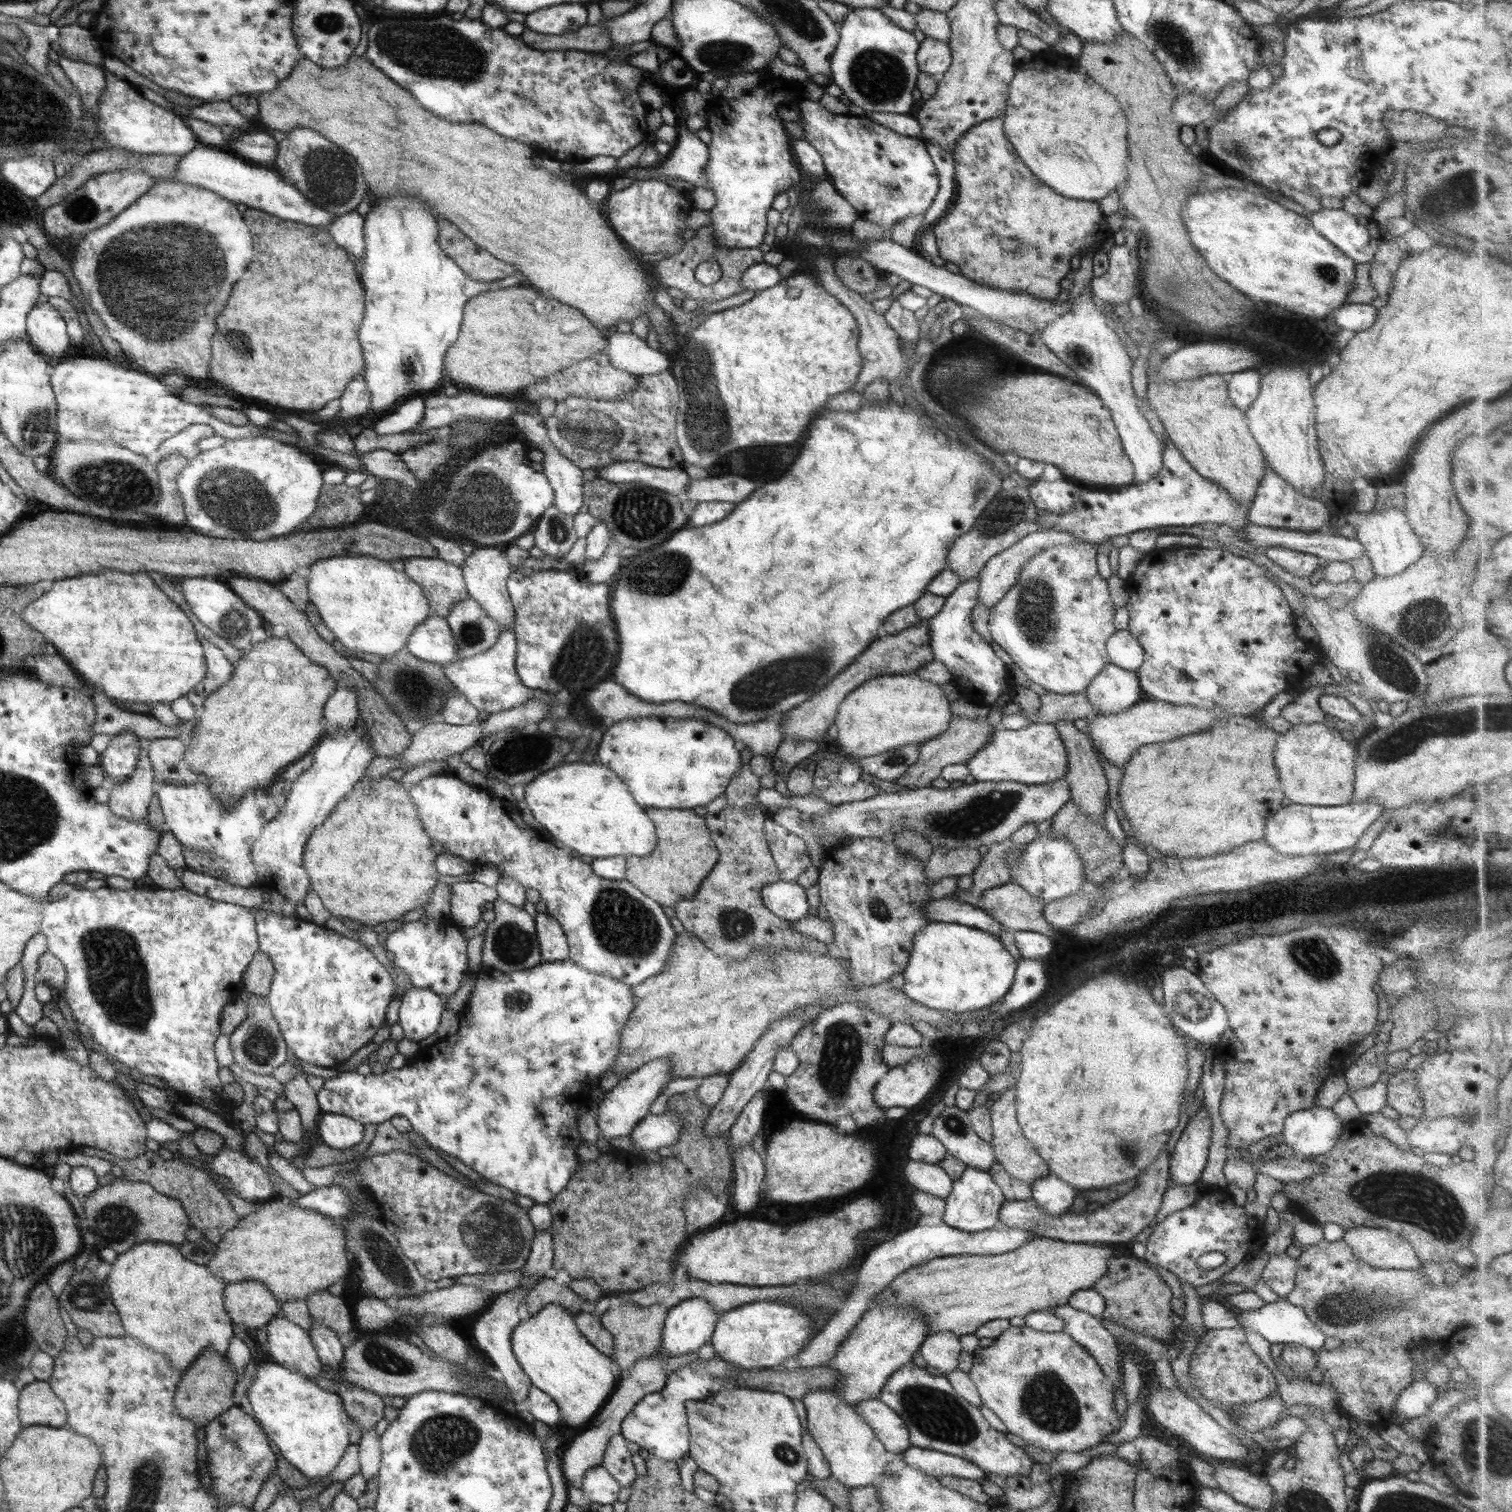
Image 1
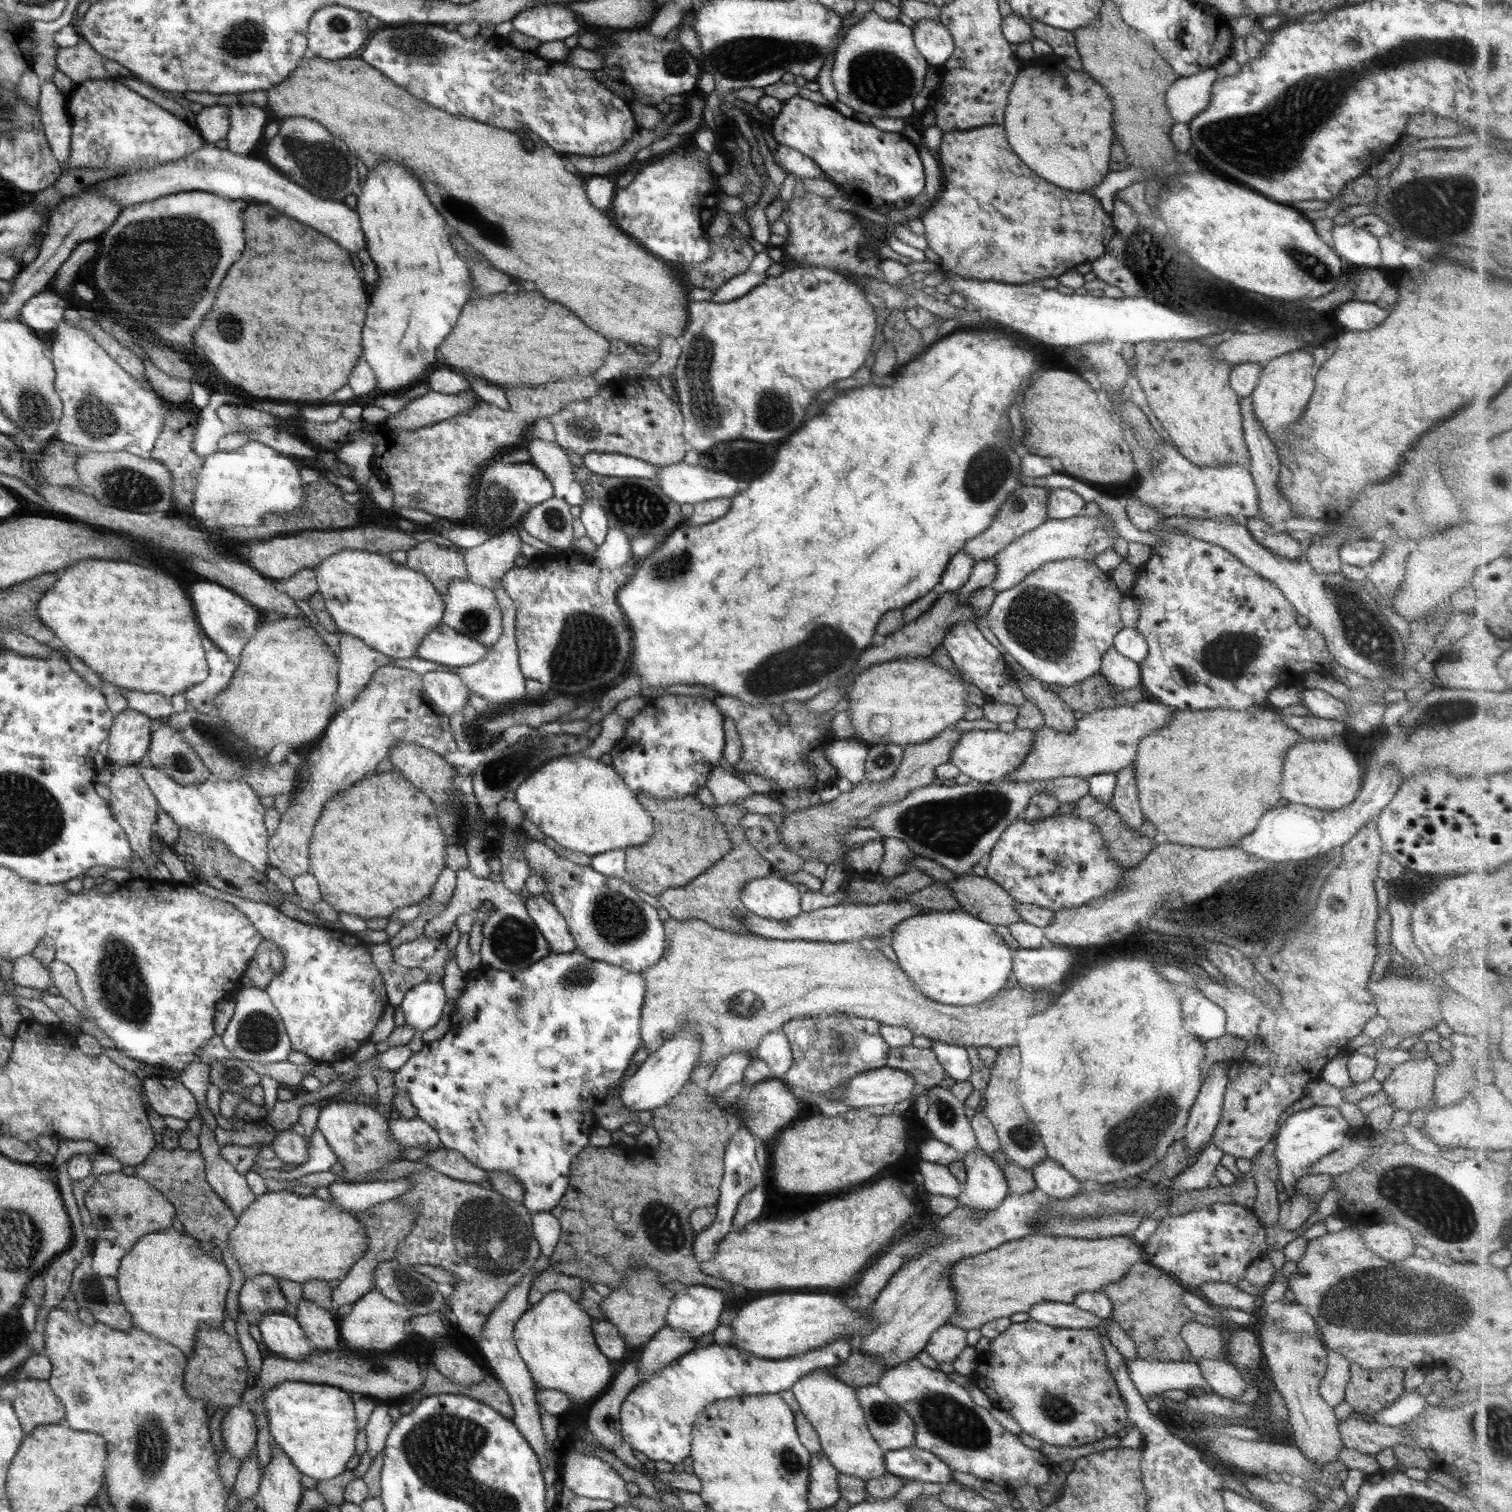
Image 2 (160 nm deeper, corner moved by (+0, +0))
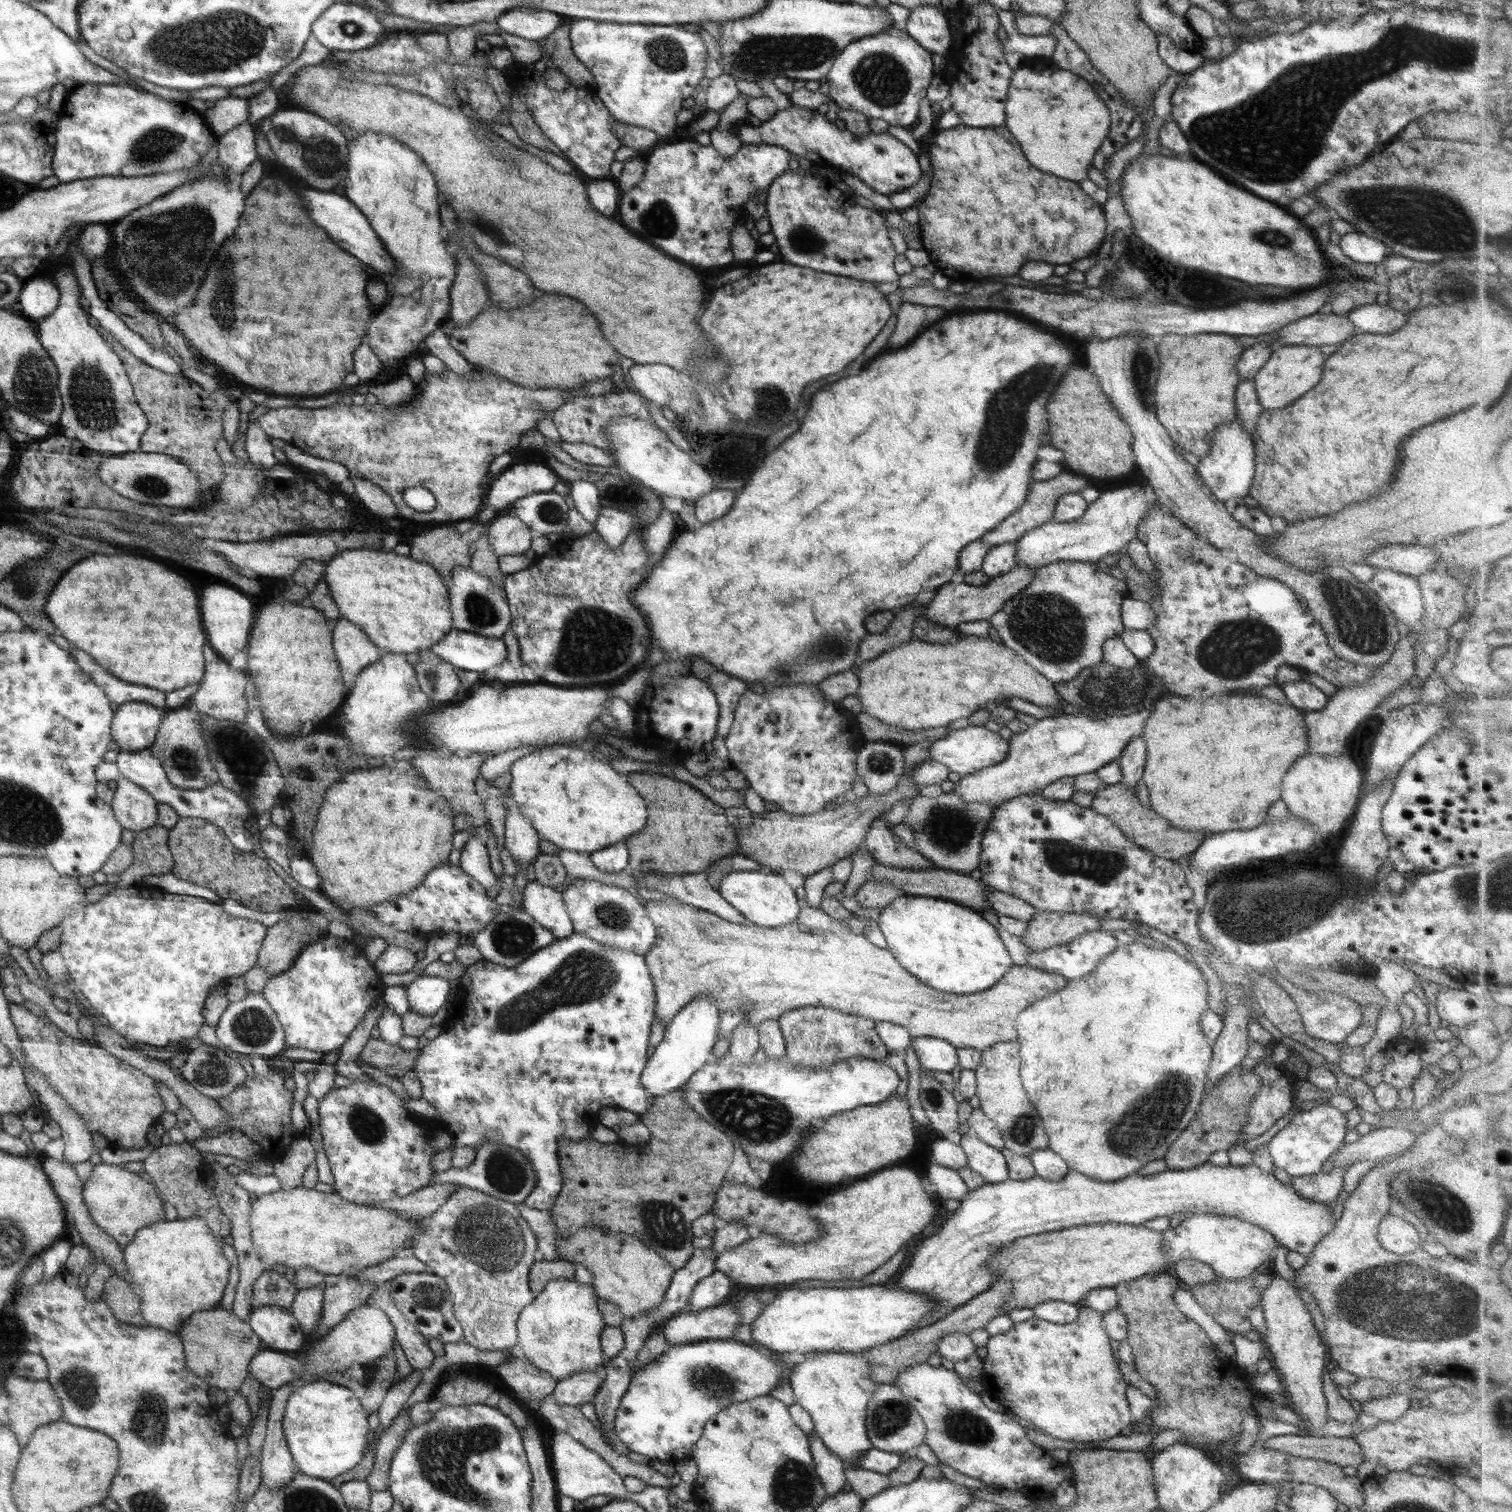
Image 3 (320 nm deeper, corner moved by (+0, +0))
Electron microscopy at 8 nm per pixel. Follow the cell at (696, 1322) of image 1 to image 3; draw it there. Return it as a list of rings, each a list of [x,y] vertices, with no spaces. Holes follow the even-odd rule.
[[[715,1270],[694,1287],[688,1306],[682,1313],[697,1313],[726,1302],[732,1292],[732,1284],[728,1275]]]

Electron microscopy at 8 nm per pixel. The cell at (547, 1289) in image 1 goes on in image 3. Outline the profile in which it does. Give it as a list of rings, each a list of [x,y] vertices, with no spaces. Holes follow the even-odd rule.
[[[562,1259],[542,1260],[533,1264],[529,1272],[530,1288],[535,1293],[542,1292],[542,1289],[551,1280],[561,1278],[574,1279],[575,1263]]]

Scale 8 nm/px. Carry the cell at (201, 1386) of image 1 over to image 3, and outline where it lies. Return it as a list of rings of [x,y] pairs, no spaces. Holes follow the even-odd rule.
[[[224,1307],[198,1311],[180,1326],[177,1335],[184,1343],[185,1360],[194,1376],[201,1377],[211,1387],[219,1390],[240,1390],[240,1384],[248,1376],[248,1362],[260,1351],[261,1337],[246,1320]]]

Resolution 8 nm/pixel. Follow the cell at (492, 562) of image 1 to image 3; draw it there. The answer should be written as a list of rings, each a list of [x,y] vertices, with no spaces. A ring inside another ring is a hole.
[[[512,511],[494,516],[488,524],[488,541],[498,557],[528,554],[532,538],[533,530]]]

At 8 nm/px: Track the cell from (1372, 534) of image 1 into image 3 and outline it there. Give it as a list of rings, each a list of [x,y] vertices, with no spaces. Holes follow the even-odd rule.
[[[1377,569],[1368,583],[1388,605],[1394,616],[1410,628],[1417,628],[1425,617],[1423,596],[1417,578],[1388,569]]]

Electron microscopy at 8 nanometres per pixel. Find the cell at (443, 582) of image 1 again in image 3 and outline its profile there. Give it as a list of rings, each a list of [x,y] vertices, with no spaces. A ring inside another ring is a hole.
[[[454,523],[434,524],[423,533],[409,541],[409,555],[414,560],[433,565],[446,580],[451,577],[454,567],[468,567],[472,562],[469,542],[458,533]]]

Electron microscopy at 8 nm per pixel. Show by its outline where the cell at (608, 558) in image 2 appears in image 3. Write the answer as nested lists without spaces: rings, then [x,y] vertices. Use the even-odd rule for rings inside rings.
[[[601,507],[593,525],[610,548],[618,548],[636,526],[630,509],[620,510],[614,507]]]

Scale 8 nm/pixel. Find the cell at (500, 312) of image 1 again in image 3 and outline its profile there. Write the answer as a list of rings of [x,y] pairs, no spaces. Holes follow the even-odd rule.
[[[544,294],[536,298],[532,304],[518,310],[498,310],[487,308],[477,314],[473,320],[461,326],[455,325],[450,336],[450,344],[481,371],[490,371],[498,376],[506,376],[506,380],[514,380],[514,384],[526,384],[526,388],[577,388],[576,384],[586,385],[588,382],[604,380],[621,372],[620,360],[610,342],[602,336],[598,320],[586,310],[586,306],[574,298]]]

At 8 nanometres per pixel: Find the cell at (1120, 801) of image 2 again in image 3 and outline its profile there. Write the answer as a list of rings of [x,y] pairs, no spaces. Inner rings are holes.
[[[1142,734],[1130,739],[1118,758],[1123,774],[1122,783],[1130,787],[1135,793],[1136,783],[1143,778],[1146,757],[1147,746]]]

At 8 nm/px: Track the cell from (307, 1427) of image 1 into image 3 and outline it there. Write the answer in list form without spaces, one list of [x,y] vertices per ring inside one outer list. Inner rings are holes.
[[[312,1381],[294,1389],[286,1406],[282,1430],[294,1462],[303,1473],[331,1481],[362,1460],[369,1436],[369,1414],[352,1390],[329,1381]]]

